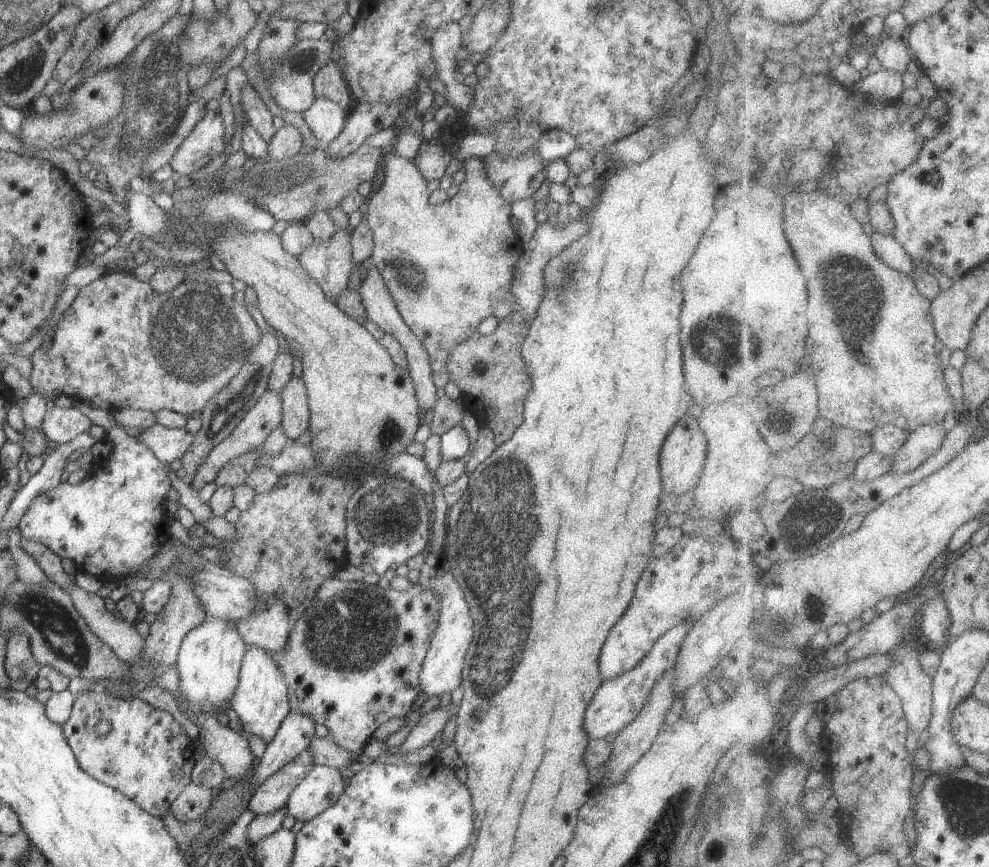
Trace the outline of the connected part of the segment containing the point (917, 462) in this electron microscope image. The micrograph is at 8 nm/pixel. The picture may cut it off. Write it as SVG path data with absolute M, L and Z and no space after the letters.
M944 422L924 424L910 436L910 441L894 456L893 472L913 472L933 458L942 448L950 431L946 431Z

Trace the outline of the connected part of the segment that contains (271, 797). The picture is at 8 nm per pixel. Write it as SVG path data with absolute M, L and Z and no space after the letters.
M306 748L254 791L247 806L248 810L254 812L254 816L268 816L282 810L294 788L306 778L312 766L315 766L314 756L312 750Z

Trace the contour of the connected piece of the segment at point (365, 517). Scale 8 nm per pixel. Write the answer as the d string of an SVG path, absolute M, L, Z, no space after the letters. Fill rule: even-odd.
M370 476L352 494L346 508L346 563L354 567L370 564L376 574L386 571L392 564L408 563L421 554L430 542L431 501L411 482L400 478Z

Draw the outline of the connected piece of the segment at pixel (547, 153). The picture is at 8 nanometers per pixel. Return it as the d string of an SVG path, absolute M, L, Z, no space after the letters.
M550 130L544 134L537 134L538 151L542 158L542 166L546 170L546 166L554 160L565 159L570 152L582 149L578 144L578 140L562 130Z

